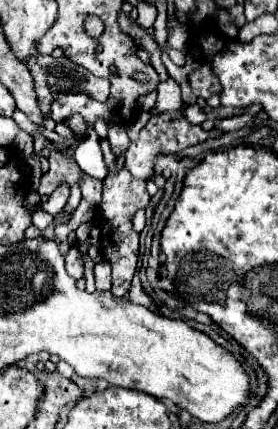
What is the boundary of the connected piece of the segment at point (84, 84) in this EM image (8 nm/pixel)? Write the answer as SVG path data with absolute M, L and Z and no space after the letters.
M36 56L32 66L28 66L30 74L36 82L36 92L40 98L40 108L44 110L44 126L54 130L54 122L48 118L50 104L60 96L60 92L88 92L94 100L106 102L110 94L110 82L92 78L82 66L68 62L66 58L52 58L52 56Z

